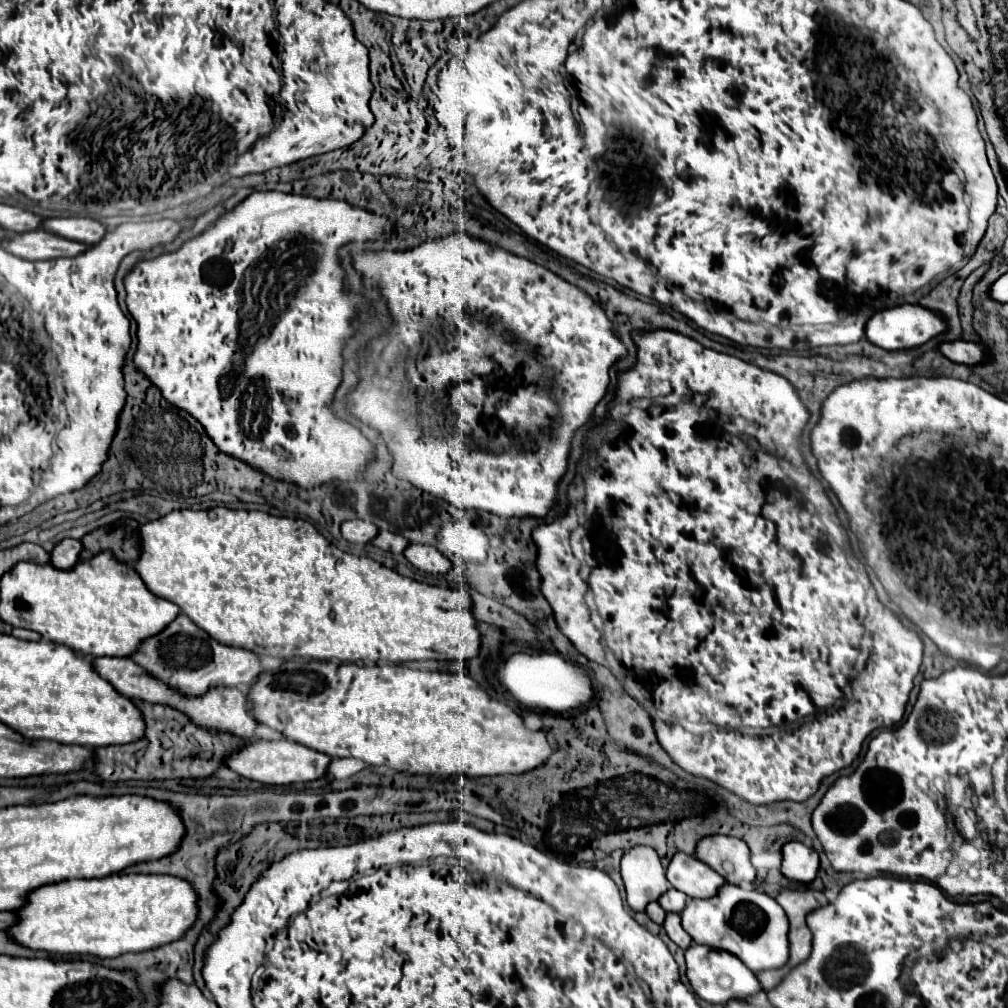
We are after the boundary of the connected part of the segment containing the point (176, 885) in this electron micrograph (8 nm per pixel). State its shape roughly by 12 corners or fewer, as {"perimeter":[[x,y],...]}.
{"perimeter":[[168,874],[42,886],[8,932],[116,958],[182,938],[198,892]]}

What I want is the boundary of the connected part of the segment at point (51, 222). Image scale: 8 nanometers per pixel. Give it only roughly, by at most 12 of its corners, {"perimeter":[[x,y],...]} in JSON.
{"perimeter":[[48,218],[56,236],[96,244],[106,228],[94,218]]}

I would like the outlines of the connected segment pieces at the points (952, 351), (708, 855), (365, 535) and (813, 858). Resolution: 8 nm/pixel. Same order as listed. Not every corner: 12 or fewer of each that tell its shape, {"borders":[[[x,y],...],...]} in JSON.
{"borders":[[[942,342],[938,350],[956,364],[974,366],[986,358],[978,342]],[[704,836],[696,858],[728,884],[756,878],[746,842]],[[366,520],[342,524],[342,536],[352,544],[368,544],[378,528]],[[802,842],[782,848],[780,872],[810,884],[818,874],[818,854]]]}

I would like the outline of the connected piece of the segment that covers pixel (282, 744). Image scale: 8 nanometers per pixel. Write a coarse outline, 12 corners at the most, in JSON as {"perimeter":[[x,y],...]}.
{"perimeter":[[254,738],[228,768],[262,784],[324,776],[328,756]]}

